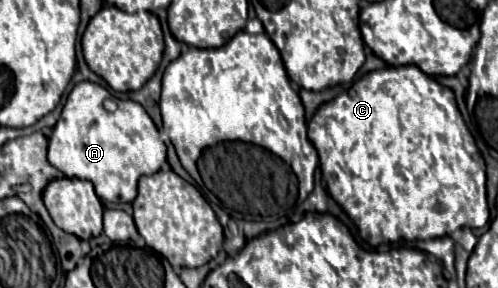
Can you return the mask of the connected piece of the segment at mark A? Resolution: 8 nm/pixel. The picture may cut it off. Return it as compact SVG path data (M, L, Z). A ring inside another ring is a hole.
M78 82L72 88L72 92L68 94L68 100L62 108L62 116L52 130L50 144L48 144L48 162L52 166L56 166L68 178L90 180L94 184L94 190L100 200L124 204L124 202L132 202L136 198L138 178L158 172L160 166L166 162L166 146L160 140L156 124L152 122L148 112L138 102L114 98L104 86L100 86L96 82ZM108 98L118 104L118 108L114 112L106 112L102 106L102 102Z

